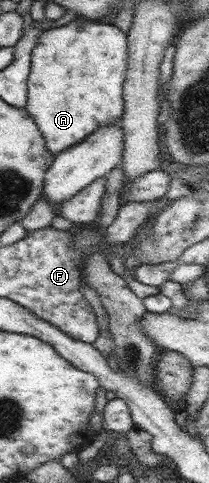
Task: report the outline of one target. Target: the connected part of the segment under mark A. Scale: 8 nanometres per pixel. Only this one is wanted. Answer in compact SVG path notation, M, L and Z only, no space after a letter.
M78 19L40 32L31 53L26 111L40 128L52 157L82 142L98 126L123 120L127 33L114 23Z

